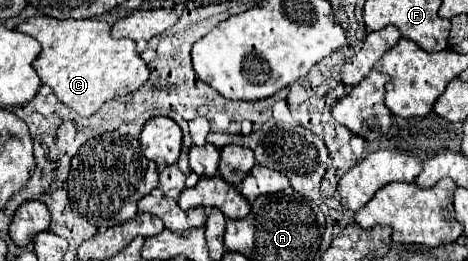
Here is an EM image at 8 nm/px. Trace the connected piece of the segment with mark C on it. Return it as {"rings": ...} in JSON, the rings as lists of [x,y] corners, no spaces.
{"rings":[[[33,17],[17,27],[21,33],[35,37],[43,51],[35,59],[33,67],[43,85],[49,85],[57,99],[77,111],[81,117],[89,117],[101,109],[109,99],[129,95],[137,91],[149,79],[149,67],[139,57],[131,39],[113,39],[109,35],[109,23],[97,19],[51,19]]]}

